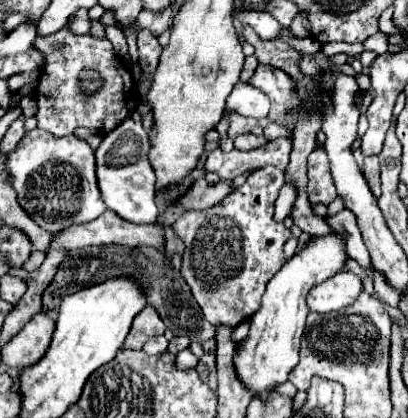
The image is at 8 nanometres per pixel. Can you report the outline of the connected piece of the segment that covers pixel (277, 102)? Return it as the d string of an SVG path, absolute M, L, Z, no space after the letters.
M259 65L253 73L253 77L249 79L249 83L257 89L261 89L269 101L271 101L271 113L269 119L293 129L295 127L295 113L291 115L289 111L297 107L297 95L295 95L295 81L289 79L289 75L285 75L285 71L269 67L269 65Z

